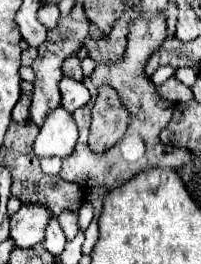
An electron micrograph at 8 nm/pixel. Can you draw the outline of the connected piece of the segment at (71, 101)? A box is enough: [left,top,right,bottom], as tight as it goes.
[60,76,90,114]

